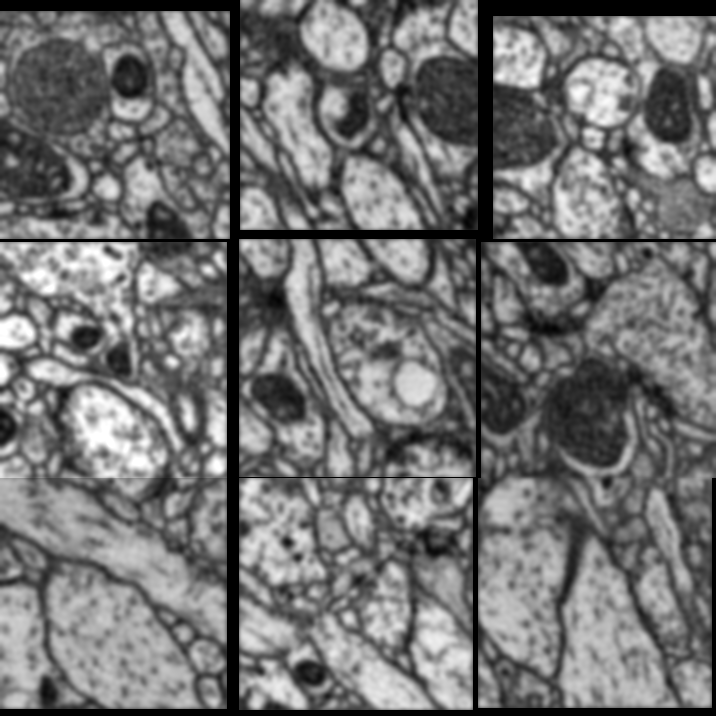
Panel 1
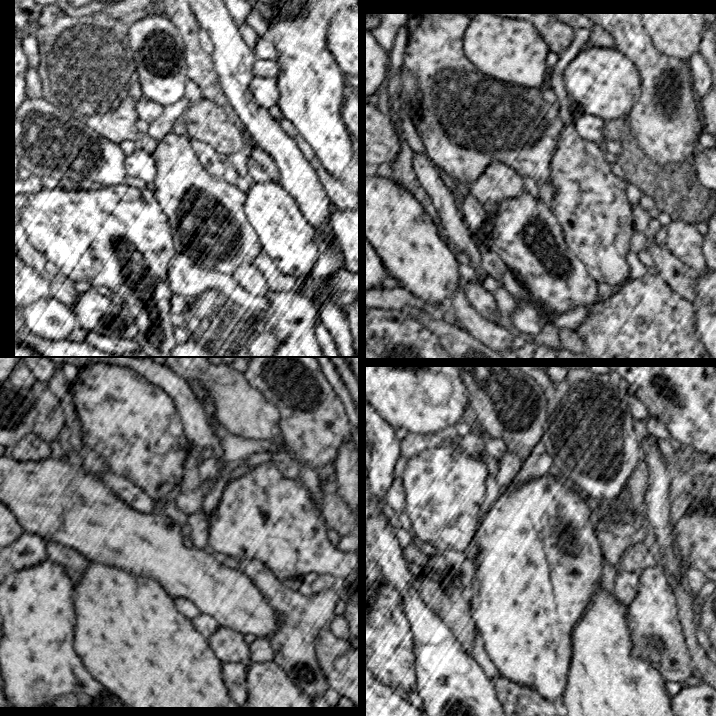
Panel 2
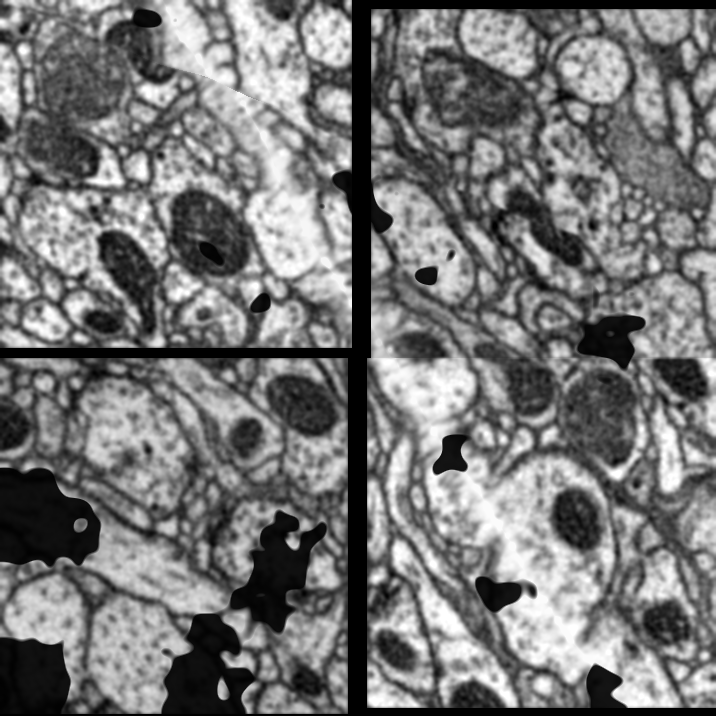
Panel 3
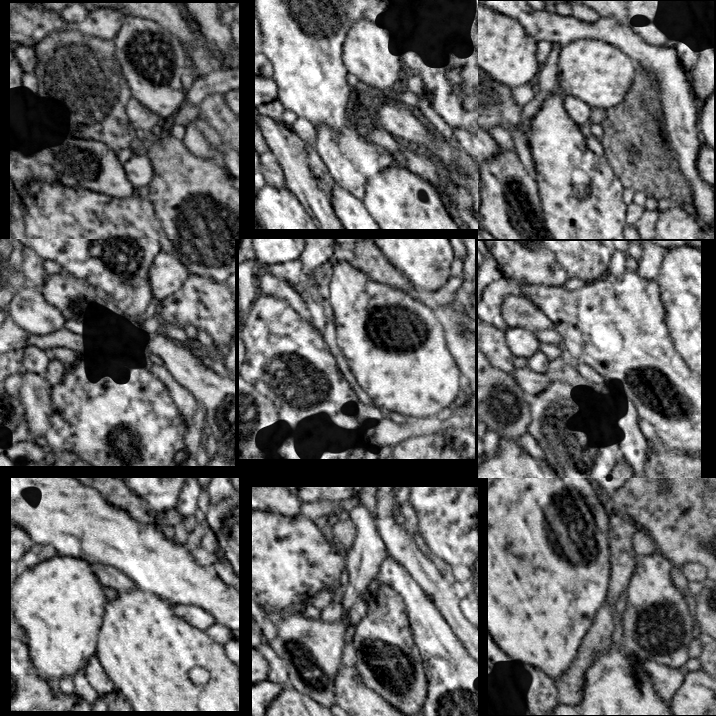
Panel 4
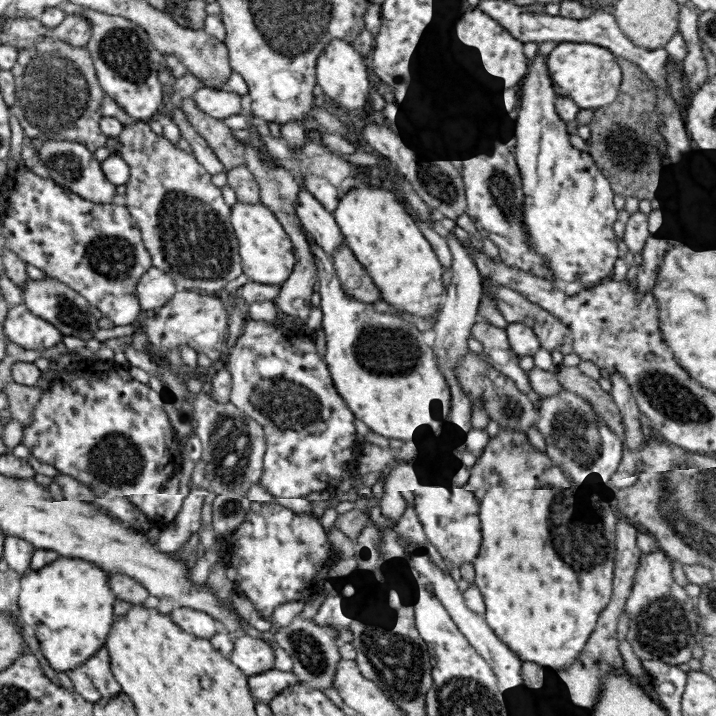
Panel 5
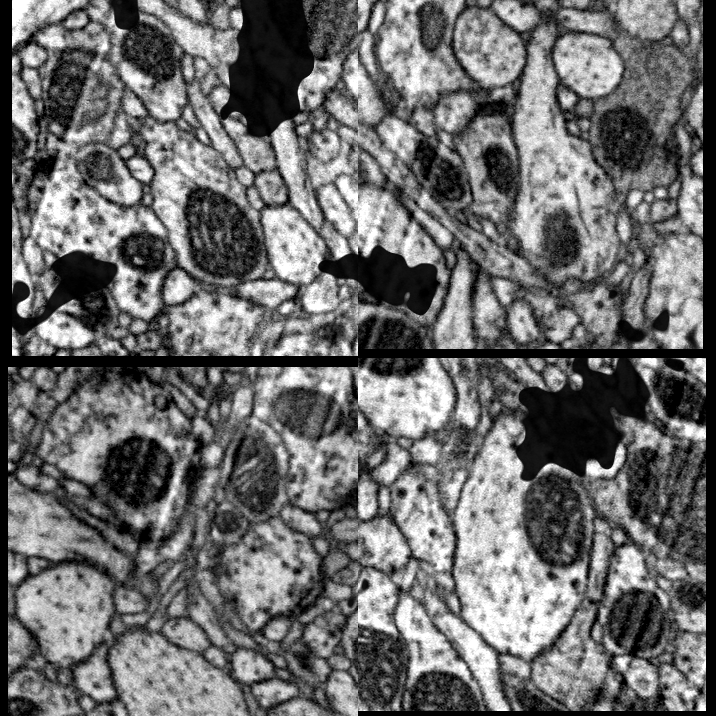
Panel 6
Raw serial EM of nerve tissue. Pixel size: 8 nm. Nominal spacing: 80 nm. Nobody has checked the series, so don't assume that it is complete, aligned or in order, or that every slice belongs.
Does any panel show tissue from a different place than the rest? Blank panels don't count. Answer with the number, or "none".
none

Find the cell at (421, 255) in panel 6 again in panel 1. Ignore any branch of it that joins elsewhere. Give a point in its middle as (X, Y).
(379, 207)

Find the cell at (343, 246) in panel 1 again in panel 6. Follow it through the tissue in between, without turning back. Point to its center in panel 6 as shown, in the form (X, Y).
(335, 211)

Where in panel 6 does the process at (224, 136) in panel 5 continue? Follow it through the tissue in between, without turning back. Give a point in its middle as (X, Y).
(256, 155)

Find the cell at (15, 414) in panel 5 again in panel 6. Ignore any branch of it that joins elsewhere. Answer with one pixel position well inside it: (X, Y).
(37, 402)

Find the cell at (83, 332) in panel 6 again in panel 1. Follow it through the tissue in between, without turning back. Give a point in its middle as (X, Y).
(14, 333)

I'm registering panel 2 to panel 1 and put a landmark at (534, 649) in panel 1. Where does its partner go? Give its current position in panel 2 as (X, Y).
(537, 675)

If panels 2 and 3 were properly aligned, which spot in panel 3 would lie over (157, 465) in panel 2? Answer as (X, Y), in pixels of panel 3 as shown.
(163, 482)

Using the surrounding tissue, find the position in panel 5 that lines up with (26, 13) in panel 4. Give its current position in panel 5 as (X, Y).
(3, 12)

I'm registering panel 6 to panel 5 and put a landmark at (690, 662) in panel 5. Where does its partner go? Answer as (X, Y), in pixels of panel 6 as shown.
(665, 658)

